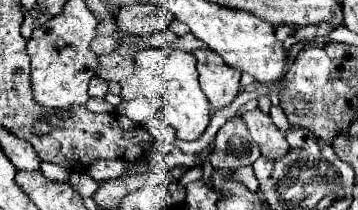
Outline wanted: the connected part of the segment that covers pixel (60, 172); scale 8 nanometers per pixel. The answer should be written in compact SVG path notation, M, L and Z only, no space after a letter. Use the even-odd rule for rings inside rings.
M40 162L40 170L44 172L46 178L68 182L68 170L62 168L62 166L58 166L58 164L52 164L52 162Z

